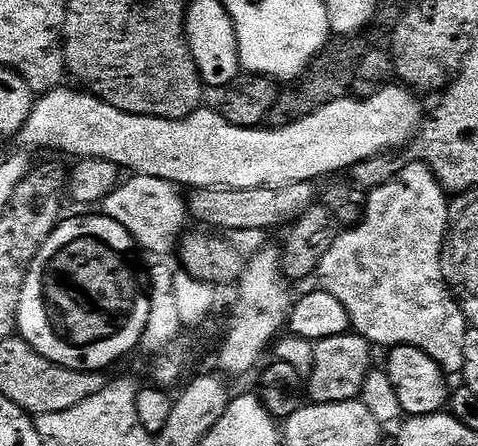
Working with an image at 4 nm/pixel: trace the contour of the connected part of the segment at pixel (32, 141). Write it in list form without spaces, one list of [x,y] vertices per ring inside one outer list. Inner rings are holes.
[[[402,84],[384,85],[367,98],[341,98],[312,112],[312,116],[295,118],[287,126],[277,128],[237,126],[214,108],[197,110],[192,116],[180,120],[136,116],[108,104],[103,98],[95,98],[89,92],[66,89],[47,90],[35,101],[24,128],[18,133],[16,142],[17,145],[22,145],[19,147],[29,148],[31,151],[63,150],[66,154],[75,154],[75,159],[78,160],[108,160],[119,168],[127,166],[135,175],[143,174],[168,180],[179,188],[264,188],[287,186],[293,182],[314,182],[325,174],[336,173],[337,170],[349,171],[357,162],[376,158],[387,152],[398,152],[394,150],[401,146],[402,149],[409,147],[424,121],[422,102],[418,99],[421,97]]]

